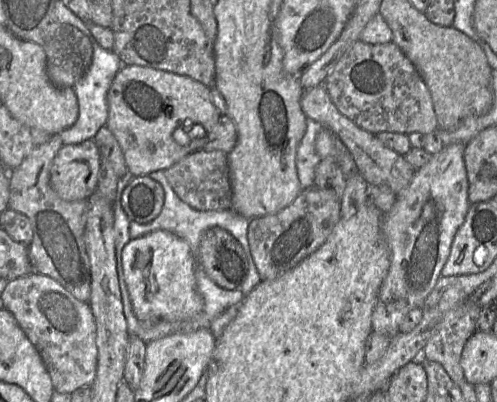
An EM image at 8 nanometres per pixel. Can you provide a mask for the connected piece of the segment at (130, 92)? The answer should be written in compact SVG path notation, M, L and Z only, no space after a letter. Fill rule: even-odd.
M122 65L108 90L107 103L108 120L106 125L118 141L128 171L134 177L168 169L185 156L202 149L207 142L213 139L213 131L221 115L212 102L210 87L188 76L139 65ZM179 127L194 127L190 129L190 141L186 144L179 144L173 138L173 132ZM195 127L200 129L200 133L197 134L198 138L195 133L192 133L192 131L196 131Z

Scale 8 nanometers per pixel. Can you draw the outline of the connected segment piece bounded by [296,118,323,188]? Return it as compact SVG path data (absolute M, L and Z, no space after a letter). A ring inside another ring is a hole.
M307 118L306 131L296 154L297 174L302 188L314 185L315 168L321 160L316 152L315 141L322 127L320 123Z

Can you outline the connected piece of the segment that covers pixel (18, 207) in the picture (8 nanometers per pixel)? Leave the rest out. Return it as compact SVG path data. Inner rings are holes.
M60 133L53 134L47 142L33 149L18 167L8 169L8 209L22 213L30 220L33 239L28 246L28 255L33 269L56 280L78 300L89 303L91 272L84 243L88 202L66 201L50 185L51 165L63 145Z

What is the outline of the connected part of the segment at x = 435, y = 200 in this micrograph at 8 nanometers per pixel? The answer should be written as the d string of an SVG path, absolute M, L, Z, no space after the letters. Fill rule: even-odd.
M453 143L432 155L428 163L415 170L409 185L397 193L391 209L383 214L382 233L390 249L390 267L384 279L372 313L372 329L389 338L400 332L404 317L414 308L422 308L435 286L450 253L454 236L463 223L471 203L468 200L468 178L464 163L466 144Z

